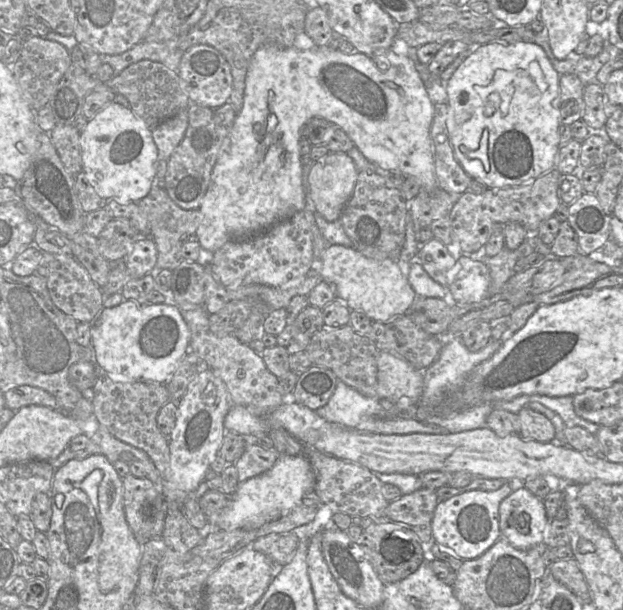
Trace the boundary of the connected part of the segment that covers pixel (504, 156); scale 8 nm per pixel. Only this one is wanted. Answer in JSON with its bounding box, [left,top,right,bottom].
[446,42,561,189]

